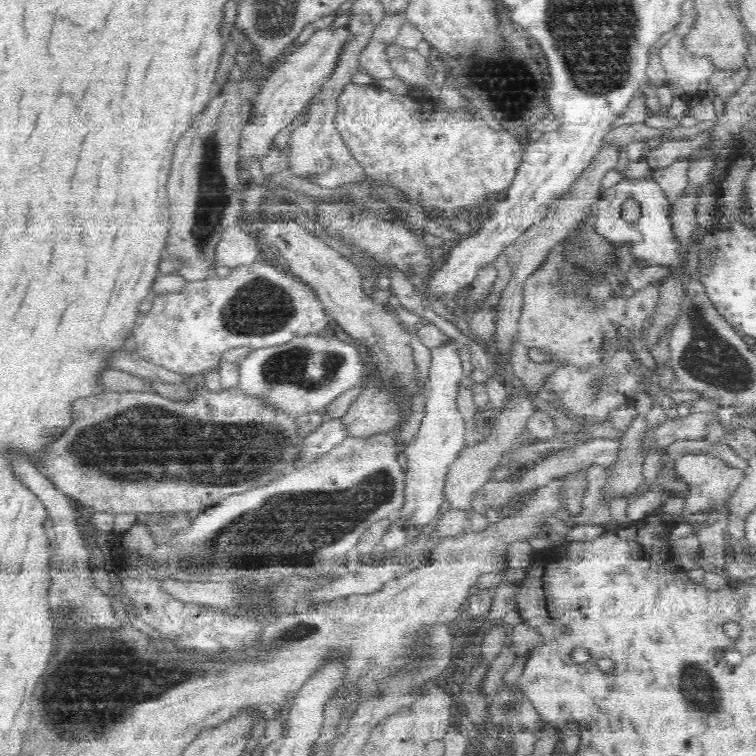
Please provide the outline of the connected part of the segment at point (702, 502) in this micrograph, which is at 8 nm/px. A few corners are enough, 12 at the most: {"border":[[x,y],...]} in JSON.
{"border":[[718,457],[675,460],[691,490],[680,521],[726,503],[743,471]]}

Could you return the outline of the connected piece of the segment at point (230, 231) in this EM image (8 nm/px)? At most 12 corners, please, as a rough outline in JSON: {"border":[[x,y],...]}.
{"border":[[241,225],[225,228],[216,264],[231,269],[257,262],[256,238]]}

